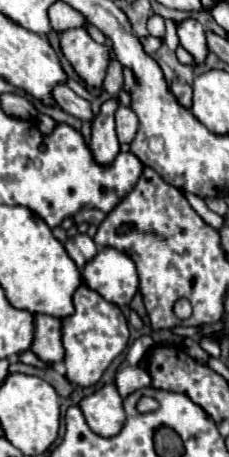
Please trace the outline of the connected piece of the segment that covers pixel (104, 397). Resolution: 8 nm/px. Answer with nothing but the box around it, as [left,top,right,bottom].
[78,383,126,437]

